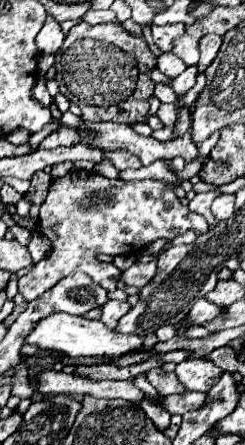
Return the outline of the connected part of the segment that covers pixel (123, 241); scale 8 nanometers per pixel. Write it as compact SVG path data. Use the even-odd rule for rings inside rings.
M72 171L66 177L58 177L50 185L50 193L40 207L38 231L50 239L52 251L48 257L34 263L34 267L18 279L18 293L32 301L50 287L54 287L60 279L82 271L94 283L104 287L106 291L114 291L118 287L120 269L114 263L102 263L98 253L120 255L120 253L138 253L146 245L156 239L172 241L188 229L194 229L198 235L208 231L206 219L202 215L192 213L188 207L180 203L174 189L178 185L158 179L144 181L120 181L106 179L98 173L88 171Z

